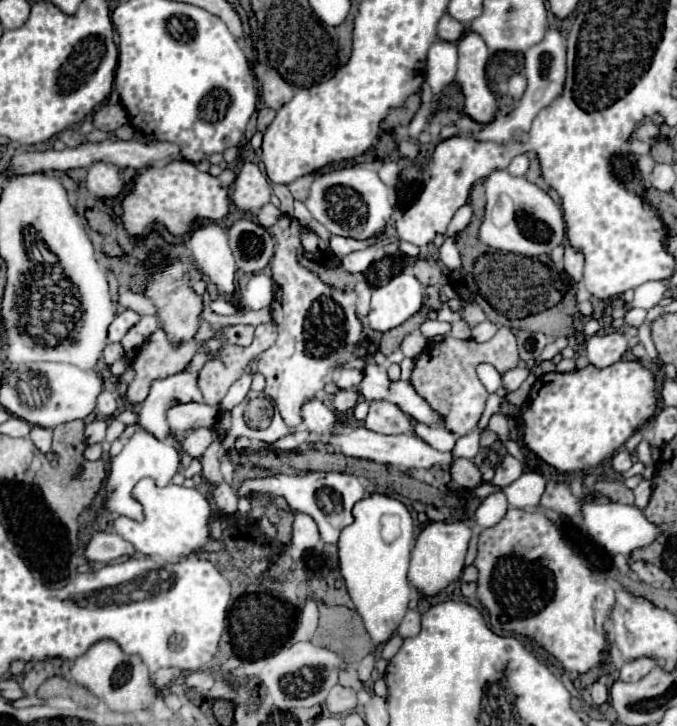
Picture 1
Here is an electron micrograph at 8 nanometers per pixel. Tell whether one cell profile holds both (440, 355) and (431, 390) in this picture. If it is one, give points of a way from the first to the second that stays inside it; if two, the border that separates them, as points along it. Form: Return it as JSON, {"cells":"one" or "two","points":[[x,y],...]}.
{"cells":"one","points":[[435,373]]}

